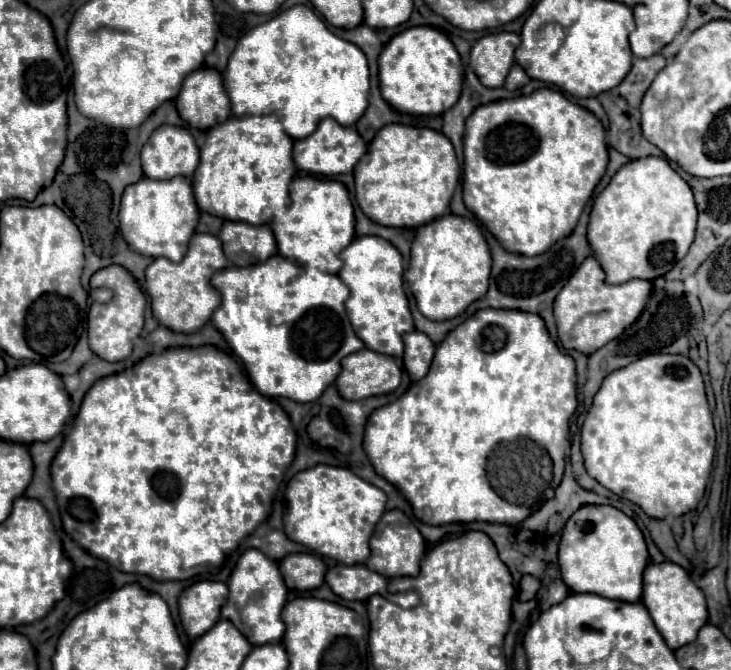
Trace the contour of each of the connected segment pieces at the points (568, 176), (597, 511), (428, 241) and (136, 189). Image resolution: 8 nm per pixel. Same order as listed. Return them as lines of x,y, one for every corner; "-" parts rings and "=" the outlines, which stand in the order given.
538,88
538,90
534,90
528,96
518,96
518,98
510,98
510,100
496,100
496,102
490,102
486,106
480,106
468,118
466,134
464,134
464,180
462,180
464,204
488,228
488,232
504,248
508,248
508,252
524,254
524,256
538,256
540,252
546,252
556,240
568,236
574,230
574,226
576,226
576,222
578,222
586,202
590,200
594,188
602,180
602,176
606,172
606,166
608,166
608,146
606,146
606,140
604,140
604,126
602,126
602,122
590,110
570,102
560,90
=
582,506
564,526
558,562
562,578
572,592
592,592
610,600
638,602
648,550
644,534
630,516
614,506
=
448,214
416,230
406,280
410,282
410,290
424,316
430,320
450,320
484,296
488,290
490,268
490,248
476,222
=
184,176
170,180
142,178
136,184
130,184
122,194
120,232
128,246
144,256
164,256
172,262
180,262
188,250
188,240
198,226
198,218
200,210
192,196
192,184
188,184

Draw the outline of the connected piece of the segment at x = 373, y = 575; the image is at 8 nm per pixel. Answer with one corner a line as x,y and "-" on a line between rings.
336,564
326,572
326,584
344,600
368,600
372,594
386,596
388,578
364,564

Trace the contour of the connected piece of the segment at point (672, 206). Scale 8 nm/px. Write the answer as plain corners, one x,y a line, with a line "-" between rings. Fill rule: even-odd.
646,156
626,162
610,180
610,184
596,196
588,222
588,242
594,250
594,256
598,258
598,262
606,272
606,282
622,284
632,278
654,280
670,272
674,264
686,256
694,240
696,216
698,212
692,190
664,158

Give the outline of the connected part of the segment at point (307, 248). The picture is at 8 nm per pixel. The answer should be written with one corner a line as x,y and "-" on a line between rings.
300,174
290,184
292,204
284,214
278,214
270,228
274,232
280,256
306,266
316,266
322,272
336,274
342,266
338,254
354,240
354,208
348,190
338,180
326,180
310,174

